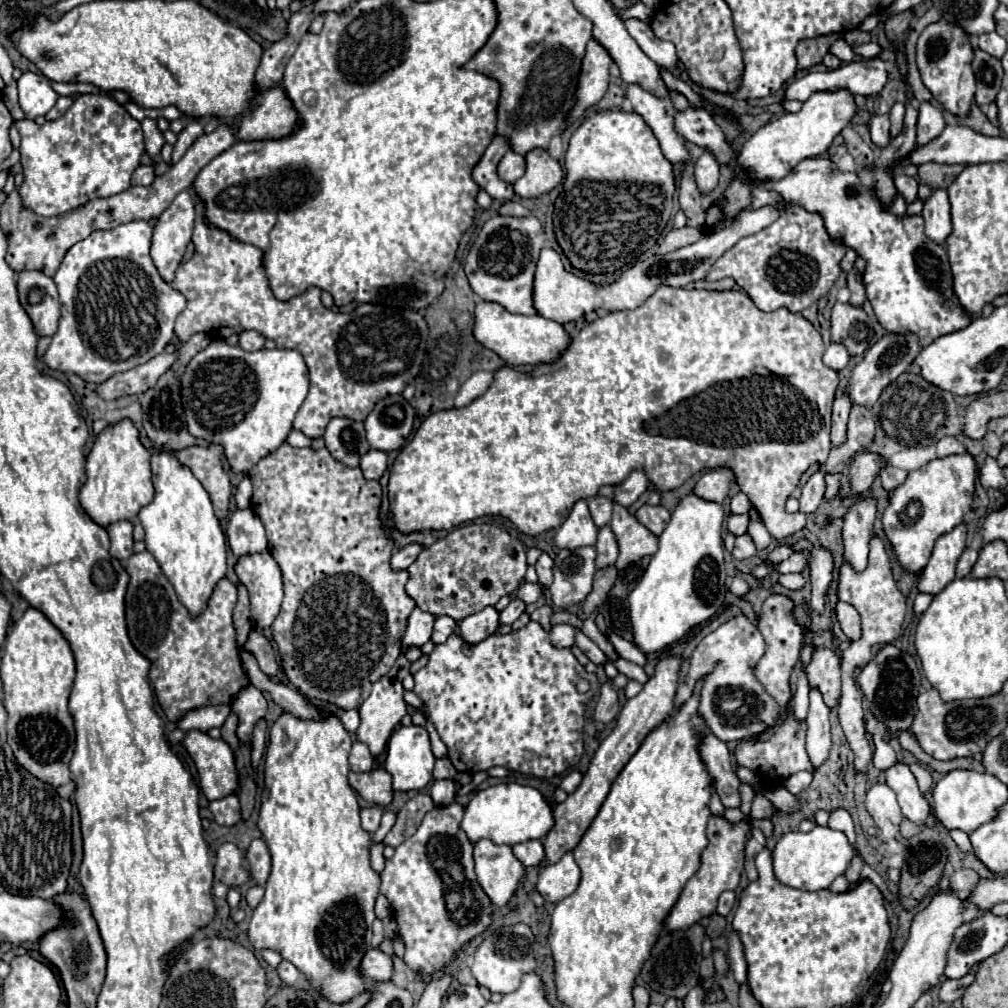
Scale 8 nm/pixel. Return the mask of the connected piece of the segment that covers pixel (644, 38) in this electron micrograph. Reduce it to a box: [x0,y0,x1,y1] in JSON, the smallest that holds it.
[625,20,677,76]

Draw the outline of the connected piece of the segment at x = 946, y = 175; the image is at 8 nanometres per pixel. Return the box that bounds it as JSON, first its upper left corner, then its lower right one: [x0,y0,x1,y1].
[919,162,963,188]

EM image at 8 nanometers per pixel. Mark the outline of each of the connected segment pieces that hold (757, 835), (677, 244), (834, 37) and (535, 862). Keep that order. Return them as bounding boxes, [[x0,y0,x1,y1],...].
[[745,826,763,880],[659,226,703,254],[797,34,843,70],[513,840,543,866]]

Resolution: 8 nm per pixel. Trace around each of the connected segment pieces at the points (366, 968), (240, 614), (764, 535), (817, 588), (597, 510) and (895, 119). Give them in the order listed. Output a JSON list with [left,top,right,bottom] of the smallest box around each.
[[359,948,393,982],[233,586,251,646],[747,508,771,548],[807,544,833,612],[587,496,613,528],[889,102,905,136]]

